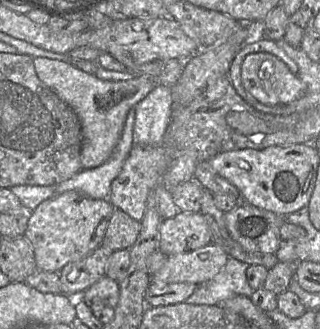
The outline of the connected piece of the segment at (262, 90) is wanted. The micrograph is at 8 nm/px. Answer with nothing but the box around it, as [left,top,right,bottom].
[241,52,304,105]

